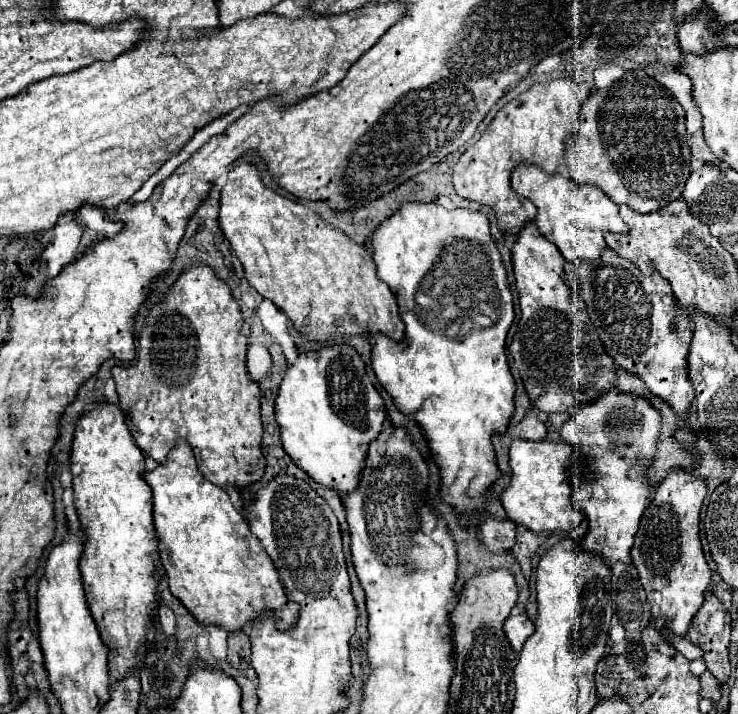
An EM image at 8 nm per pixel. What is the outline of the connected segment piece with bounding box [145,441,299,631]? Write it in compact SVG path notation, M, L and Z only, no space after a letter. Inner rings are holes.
M179 441L179 445L171 449L165 465L159 465L155 471L145 473L145 481L153 489L153 519L159 537L161 563L169 579L169 589L201 625L217 625L225 631L243 631L247 621L253 621L259 613L265 611L275 613L277 629L281 631L297 625L299 605L291 603L285 597L273 561L257 537L253 537L245 517L231 505L225 489L213 485L201 475L189 443Z

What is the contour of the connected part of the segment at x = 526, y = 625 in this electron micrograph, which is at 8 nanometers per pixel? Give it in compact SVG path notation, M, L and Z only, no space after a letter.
M521 613L521 615L511 615L511 617L505 621L503 631L505 631L505 637L507 637L509 643L511 643L511 649L513 649L515 653L519 653L521 647L523 647L523 643L533 635L535 625L529 621L529 617L527 617L525 613Z

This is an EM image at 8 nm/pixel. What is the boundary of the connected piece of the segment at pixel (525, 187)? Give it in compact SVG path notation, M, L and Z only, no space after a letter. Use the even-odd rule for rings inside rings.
M519 165L511 175L511 187L517 195L529 199L537 207L535 225L541 235L557 245L565 261L597 261L605 251L605 233L627 233L627 225L619 217L619 207L593 185L577 185L569 177L547 175L535 165Z

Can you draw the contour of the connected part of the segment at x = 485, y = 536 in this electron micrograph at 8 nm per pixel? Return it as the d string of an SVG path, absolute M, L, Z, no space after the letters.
M485 515L479 527L479 533L481 533L481 541L485 543L485 547L497 555L513 549L513 543L515 543L513 521L499 521L493 515Z

